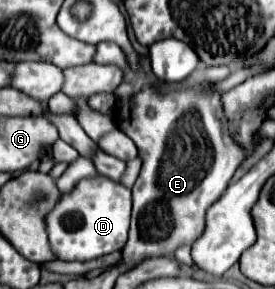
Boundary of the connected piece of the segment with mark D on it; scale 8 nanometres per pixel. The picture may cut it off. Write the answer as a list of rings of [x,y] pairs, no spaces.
[[[95,175],[81,179],[73,191],[61,193],[59,205],[47,213],[47,233],[51,251],[61,261],[91,261],[113,251],[121,251],[127,243],[131,217],[131,191],[113,179]]]

